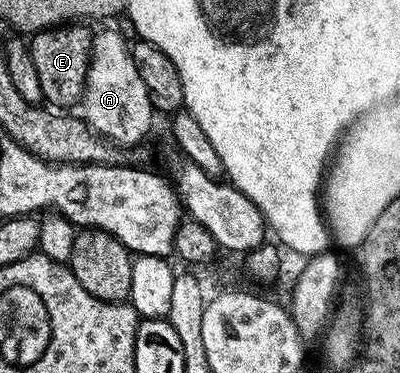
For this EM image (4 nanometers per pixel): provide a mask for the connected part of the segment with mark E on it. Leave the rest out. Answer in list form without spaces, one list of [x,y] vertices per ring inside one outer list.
[[[72,21],[61,27],[51,27],[47,31],[37,31],[30,36],[29,54],[37,68],[37,77],[41,81],[43,98],[48,104],[59,109],[71,109],[83,97],[83,83],[87,79],[87,64],[91,61],[93,31],[90,26]]]

